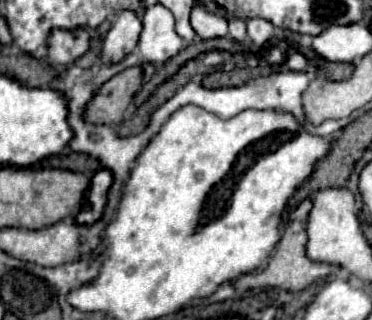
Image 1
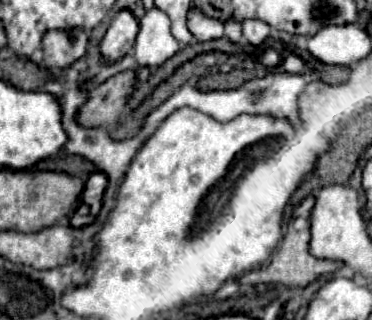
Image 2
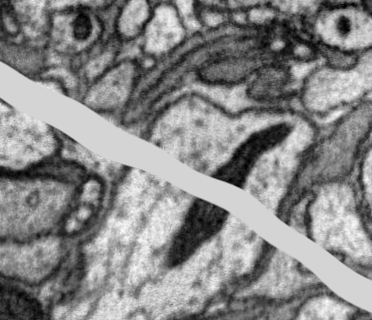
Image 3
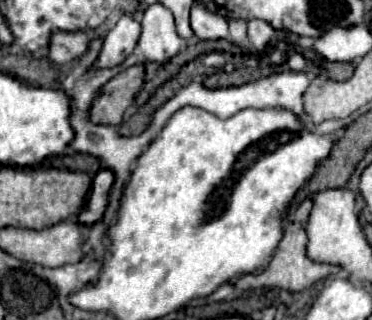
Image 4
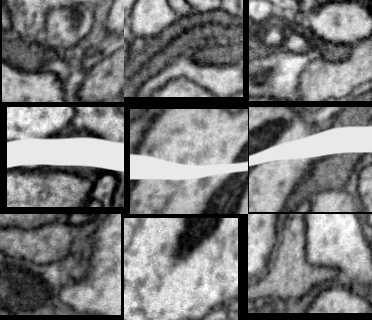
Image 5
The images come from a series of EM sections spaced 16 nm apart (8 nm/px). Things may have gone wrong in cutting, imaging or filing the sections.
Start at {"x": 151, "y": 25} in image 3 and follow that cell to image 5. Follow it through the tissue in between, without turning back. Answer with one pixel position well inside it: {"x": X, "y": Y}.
{"x": 151, "y": 14}

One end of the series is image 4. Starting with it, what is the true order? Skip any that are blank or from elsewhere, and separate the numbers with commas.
4, 1, 2, 5, 3

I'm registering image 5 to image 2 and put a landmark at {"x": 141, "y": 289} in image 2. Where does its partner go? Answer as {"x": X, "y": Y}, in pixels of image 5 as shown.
{"x": 133, "y": 298}

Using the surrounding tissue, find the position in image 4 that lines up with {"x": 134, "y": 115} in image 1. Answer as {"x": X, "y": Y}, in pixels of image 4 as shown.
{"x": 134, "y": 115}

